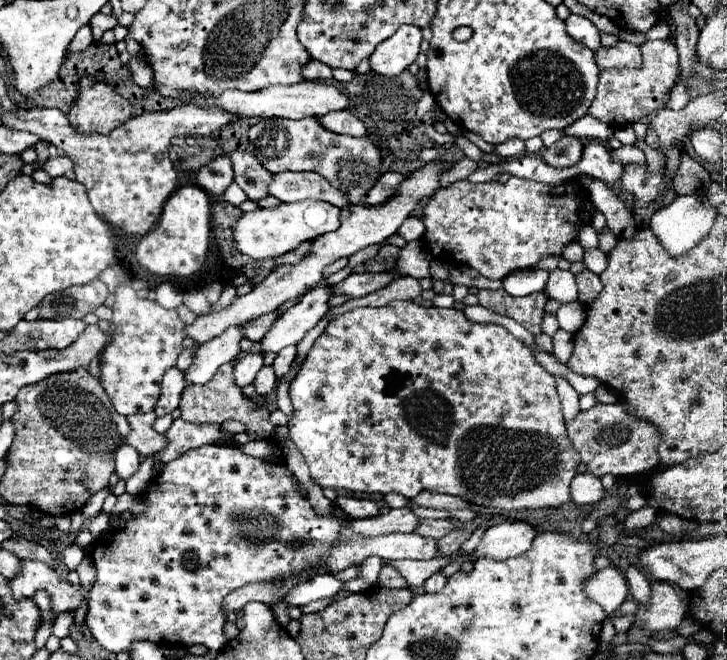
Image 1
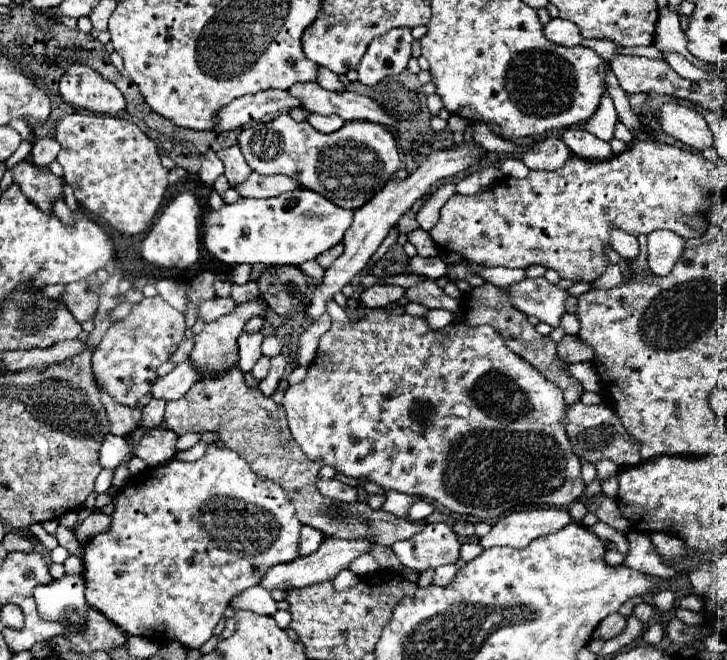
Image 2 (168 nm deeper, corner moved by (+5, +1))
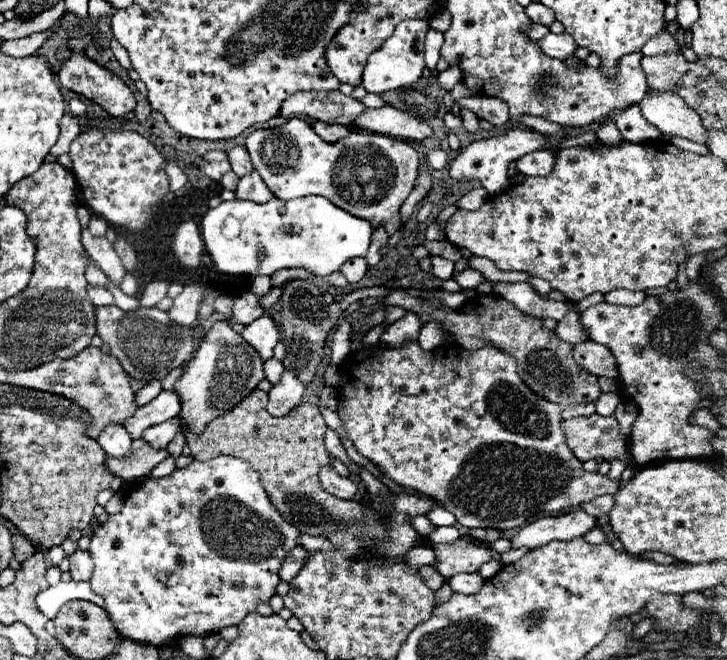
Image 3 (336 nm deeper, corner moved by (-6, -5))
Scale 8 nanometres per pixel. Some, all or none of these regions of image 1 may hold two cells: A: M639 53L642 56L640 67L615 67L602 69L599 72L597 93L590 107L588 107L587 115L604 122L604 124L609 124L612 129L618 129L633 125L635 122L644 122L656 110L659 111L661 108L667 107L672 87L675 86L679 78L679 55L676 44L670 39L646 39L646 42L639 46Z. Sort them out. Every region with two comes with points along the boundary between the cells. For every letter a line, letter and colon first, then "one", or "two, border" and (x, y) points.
A: one

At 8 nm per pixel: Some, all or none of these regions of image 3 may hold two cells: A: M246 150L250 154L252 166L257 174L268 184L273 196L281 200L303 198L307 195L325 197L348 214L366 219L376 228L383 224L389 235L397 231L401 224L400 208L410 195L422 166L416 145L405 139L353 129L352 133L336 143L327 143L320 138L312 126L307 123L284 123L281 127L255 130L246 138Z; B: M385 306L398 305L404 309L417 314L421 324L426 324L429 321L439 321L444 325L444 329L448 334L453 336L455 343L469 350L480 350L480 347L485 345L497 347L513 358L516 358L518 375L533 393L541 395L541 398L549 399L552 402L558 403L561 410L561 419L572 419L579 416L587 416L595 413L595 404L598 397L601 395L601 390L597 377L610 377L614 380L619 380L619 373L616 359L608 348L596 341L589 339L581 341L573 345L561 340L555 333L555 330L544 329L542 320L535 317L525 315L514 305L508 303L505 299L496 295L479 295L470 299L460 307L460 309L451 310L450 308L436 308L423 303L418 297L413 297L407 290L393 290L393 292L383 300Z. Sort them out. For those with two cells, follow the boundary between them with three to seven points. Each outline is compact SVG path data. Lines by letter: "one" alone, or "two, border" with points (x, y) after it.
A: one
B: two, border (573, 346), (573, 358), (586, 371), (597, 376)

